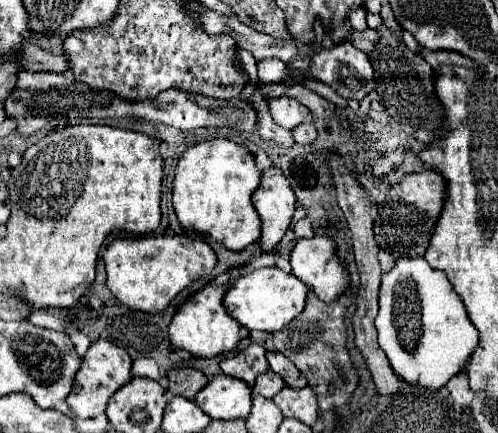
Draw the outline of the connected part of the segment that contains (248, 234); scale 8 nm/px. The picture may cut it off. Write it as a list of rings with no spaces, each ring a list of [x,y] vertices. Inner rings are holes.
[[[228,139],[202,141],[188,147],[176,167],[174,175],[174,211],[186,231],[208,235],[230,251],[242,251],[260,239],[260,217],[250,201],[260,185],[260,169],[252,153]]]

